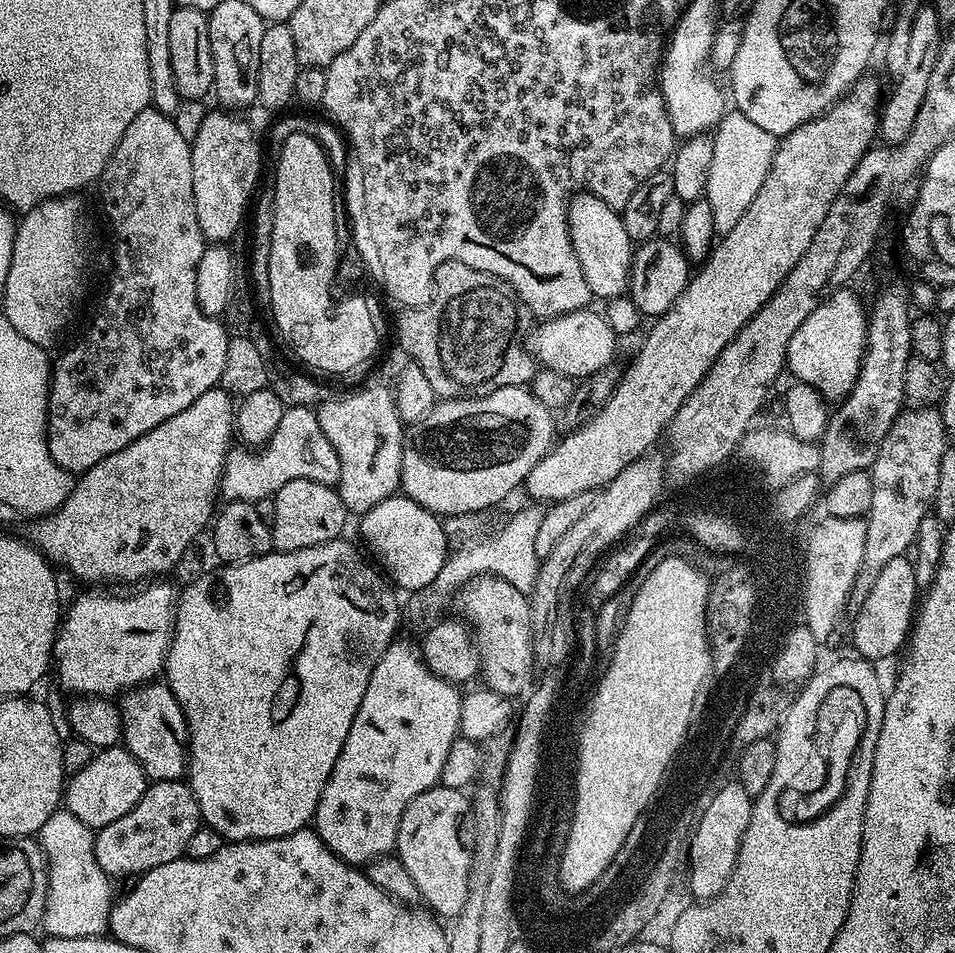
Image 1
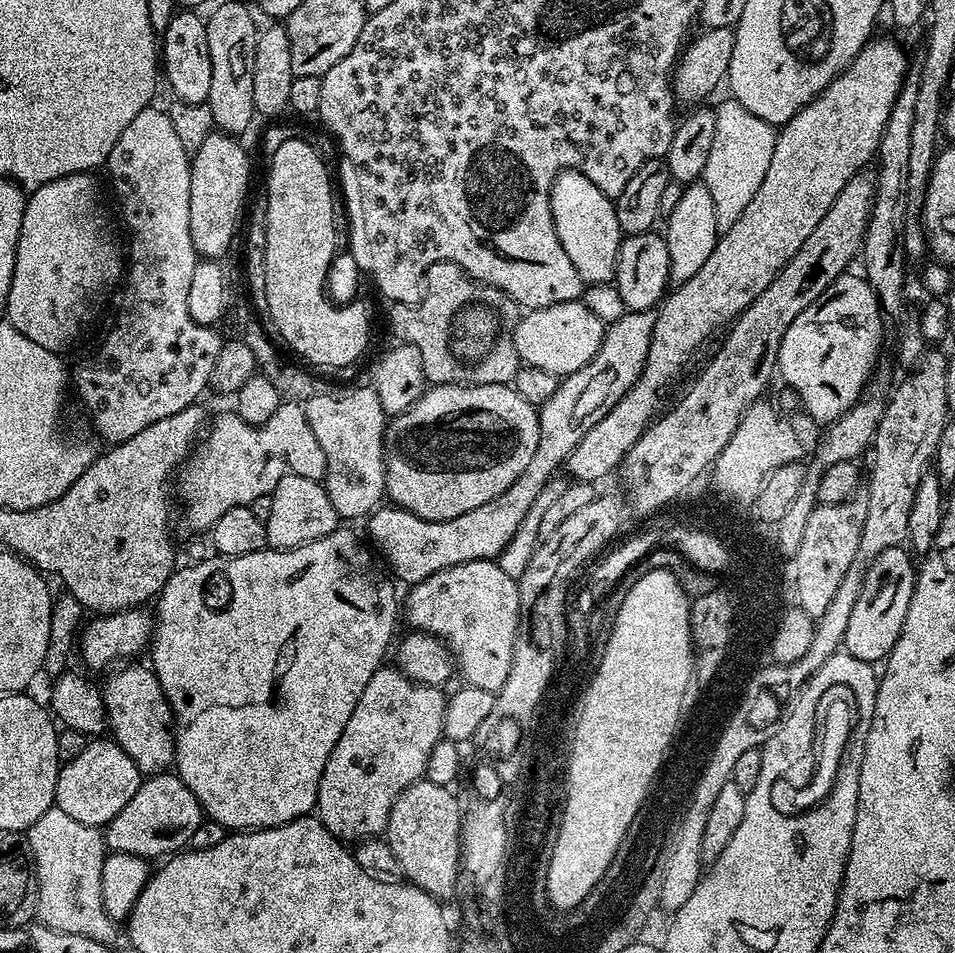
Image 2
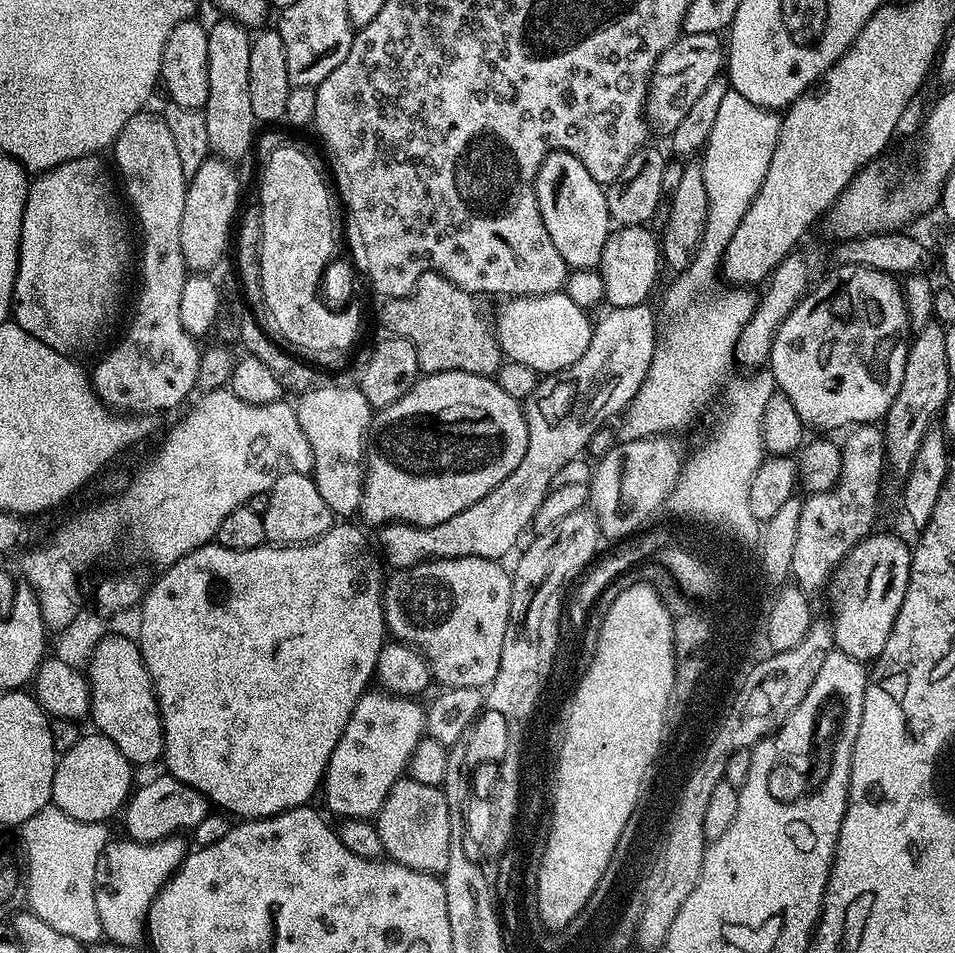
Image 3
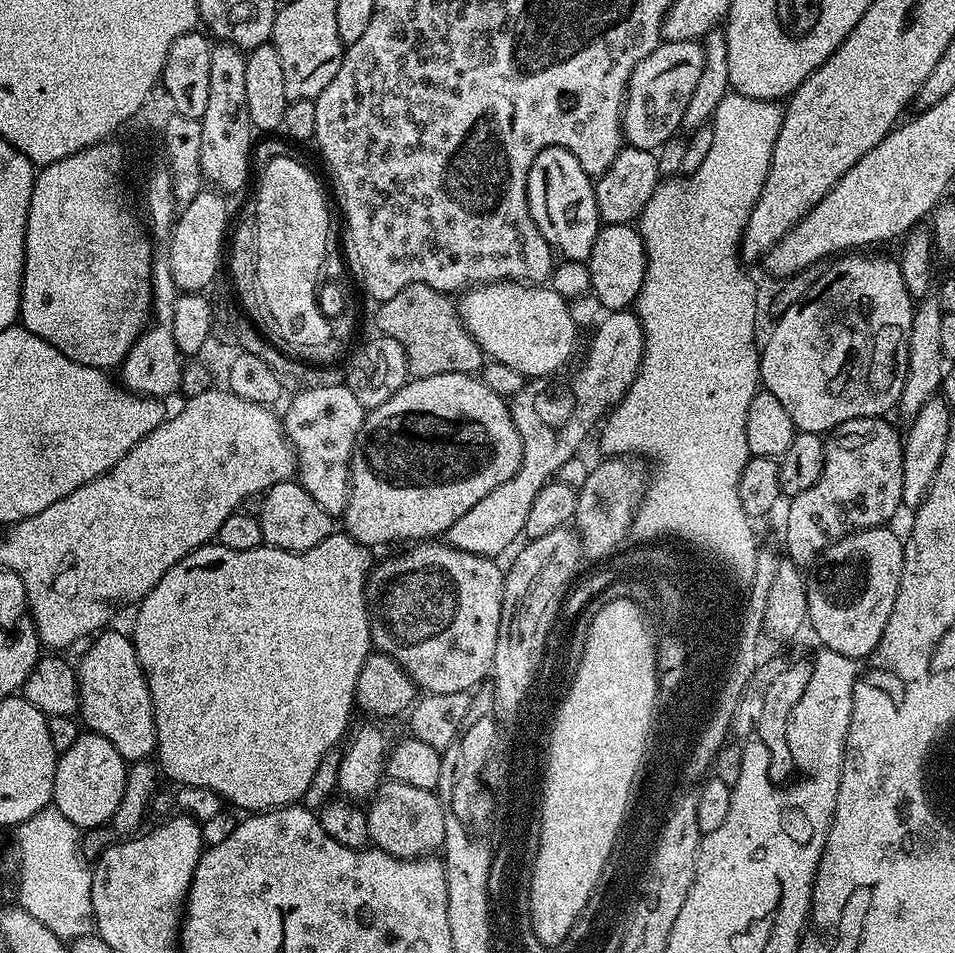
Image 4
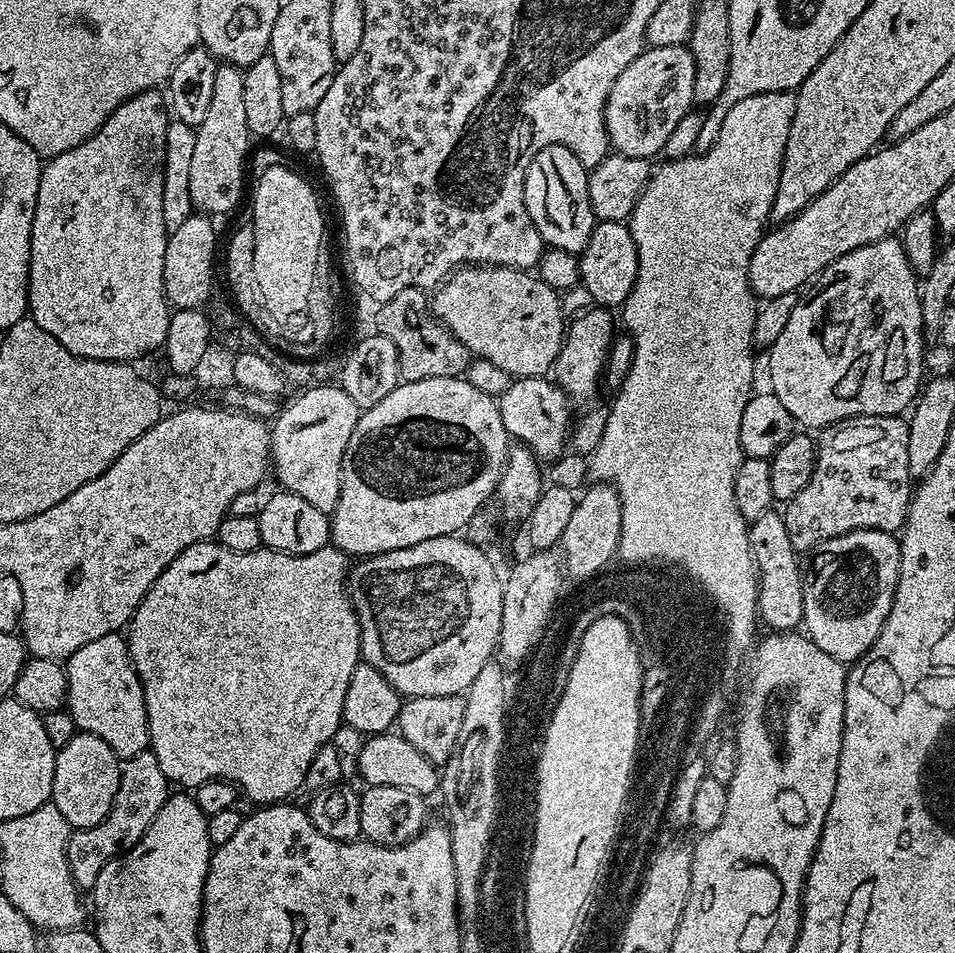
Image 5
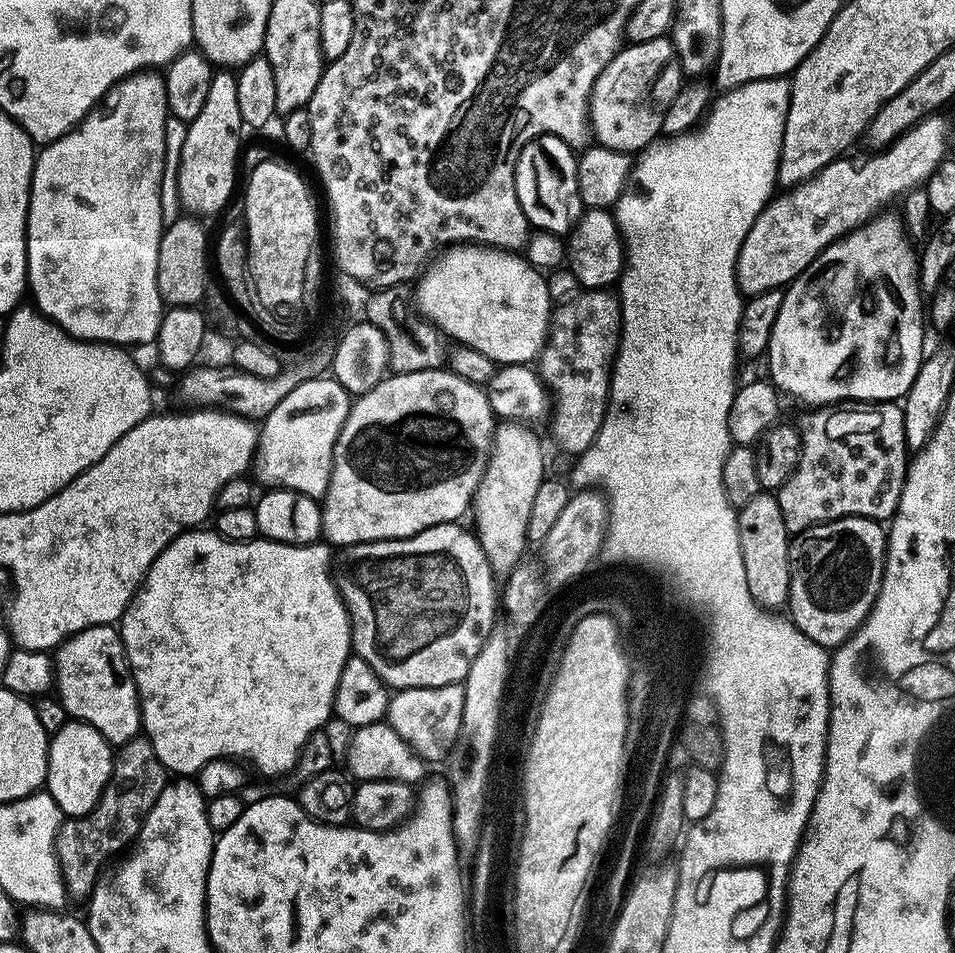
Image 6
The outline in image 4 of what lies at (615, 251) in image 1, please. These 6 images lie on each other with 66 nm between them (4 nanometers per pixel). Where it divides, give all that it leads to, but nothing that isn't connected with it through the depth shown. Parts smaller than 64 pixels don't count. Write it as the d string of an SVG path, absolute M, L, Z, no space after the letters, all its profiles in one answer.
M551 144L550 147L543 148L536 155L528 175L528 205L538 230L561 257L587 261L590 250L594 246L596 233L602 227L602 221L596 205L593 177L580 165L578 158L574 158L574 154L570 154L568 148L559 148L556 144Z

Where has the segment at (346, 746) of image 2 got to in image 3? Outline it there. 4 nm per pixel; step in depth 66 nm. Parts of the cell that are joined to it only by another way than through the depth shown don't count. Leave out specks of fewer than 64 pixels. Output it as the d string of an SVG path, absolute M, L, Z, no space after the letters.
M369 690L358 698L322 781L322 796L324 792L324 800L336 818L366 820L380 811L390 790L411 765L414 746L426 735L426 708L420 702L383 690Z

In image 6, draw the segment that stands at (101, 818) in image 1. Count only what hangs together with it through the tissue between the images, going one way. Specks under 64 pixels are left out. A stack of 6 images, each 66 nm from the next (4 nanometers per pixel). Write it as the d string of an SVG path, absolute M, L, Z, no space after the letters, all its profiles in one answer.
M69 719L58 731L51 733L46 790L65 817L85 816L94 810L112 777L113 759L113 745L108 743L101 732L94 730L94 726L83 724L81 720Z

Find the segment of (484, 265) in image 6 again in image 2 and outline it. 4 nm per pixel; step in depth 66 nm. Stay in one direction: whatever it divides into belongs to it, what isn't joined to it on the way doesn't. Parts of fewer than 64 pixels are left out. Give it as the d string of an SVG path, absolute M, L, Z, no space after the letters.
M567 300L554 306L525 311L517 319L516 332L512 337L524 364L550 370L550 374L563 378L574 374L574 370L582 370L582 366L598 354L605 327L580 300Z

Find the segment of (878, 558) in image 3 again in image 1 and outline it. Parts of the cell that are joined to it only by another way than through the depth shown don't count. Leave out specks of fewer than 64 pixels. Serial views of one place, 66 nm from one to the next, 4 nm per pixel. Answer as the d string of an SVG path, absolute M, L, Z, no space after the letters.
M907 555L886 562L870 590L870 594L859 605L860 613L852 624L852 644L859 655L869 662L884 660L903 649L910 639L914 613L918 608L918 589L912 560Z

